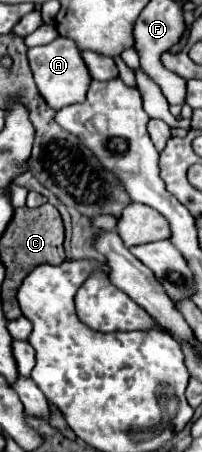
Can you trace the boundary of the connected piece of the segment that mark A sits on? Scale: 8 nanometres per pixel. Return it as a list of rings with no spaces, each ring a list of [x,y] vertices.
[[[58,36],[50,44],[34,46],[28,50],[28,62],[30,62],[30,70],[34,74],[34,82],[40,90],[40,94],[46,98],[46,102],[54,110],[60,110],[68,104],[84,102],[88,86],[92,82],[92,76],[80,56],[80,48],[76,46],[76,42],[72,42],[70,38]]]

